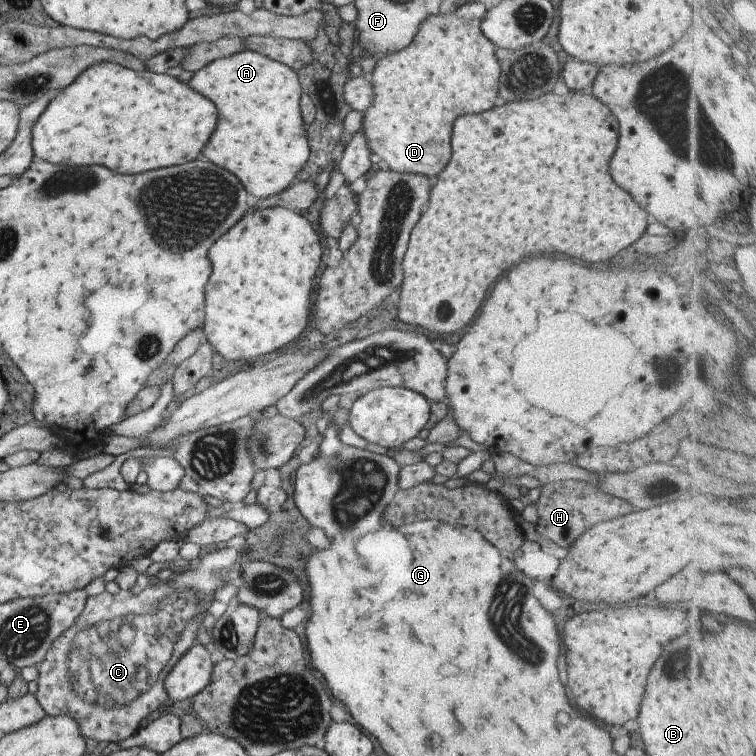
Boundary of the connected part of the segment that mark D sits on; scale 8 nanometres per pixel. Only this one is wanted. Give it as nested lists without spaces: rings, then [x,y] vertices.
[[[437,13],[424,18],[410,43],[396,53],[376,60],[369,73],[373,96],[362,112],[360,130],[370,152],[379,156],[391,171],[426,177],[435,176],[447,164],[450,132],[453,121],[465,112],[483,112],[493,106],[498,87],[498,62],[494,59],[494,44],[480,31],[480,20],[450,13]]]

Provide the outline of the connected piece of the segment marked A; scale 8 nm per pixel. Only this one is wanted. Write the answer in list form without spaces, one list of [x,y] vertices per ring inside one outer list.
[[[243,49],[208,62],[187,84],[209,98],[217,111],[215,130],[201,154],[233,174],[244,191],[255,198],[286,189],[310,155],[307,130],[298,108],[302,90],[296,72],[279,61]]]

